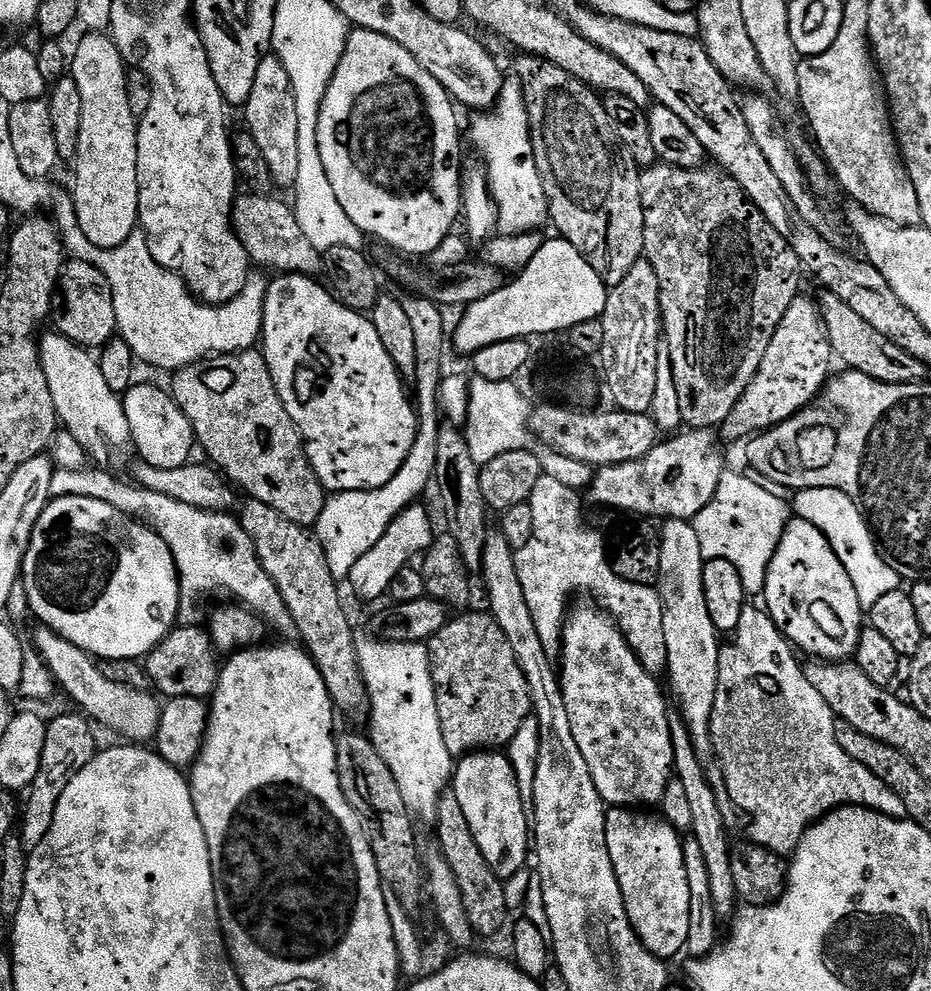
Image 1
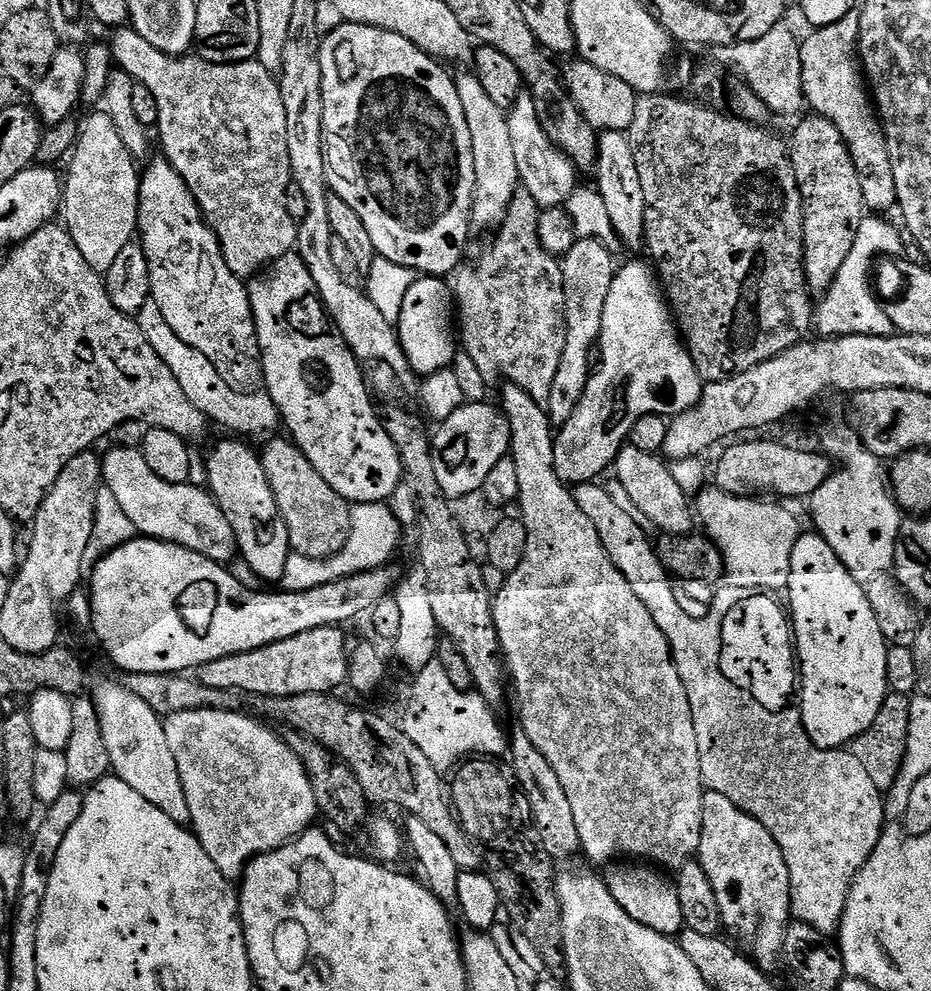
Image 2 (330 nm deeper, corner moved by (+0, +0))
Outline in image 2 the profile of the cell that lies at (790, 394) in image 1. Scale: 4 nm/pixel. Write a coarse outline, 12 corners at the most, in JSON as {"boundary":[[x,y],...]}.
{"boundary":[[838,126],[790,139],[804,203],[804,281],[832,285],[866,219]]}

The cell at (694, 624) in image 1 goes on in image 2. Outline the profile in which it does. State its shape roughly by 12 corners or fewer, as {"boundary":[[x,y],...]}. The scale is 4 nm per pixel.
{"boundary":[[625,443],[614,478],[661,533],[693,531],[689,493],[659,455]]}

